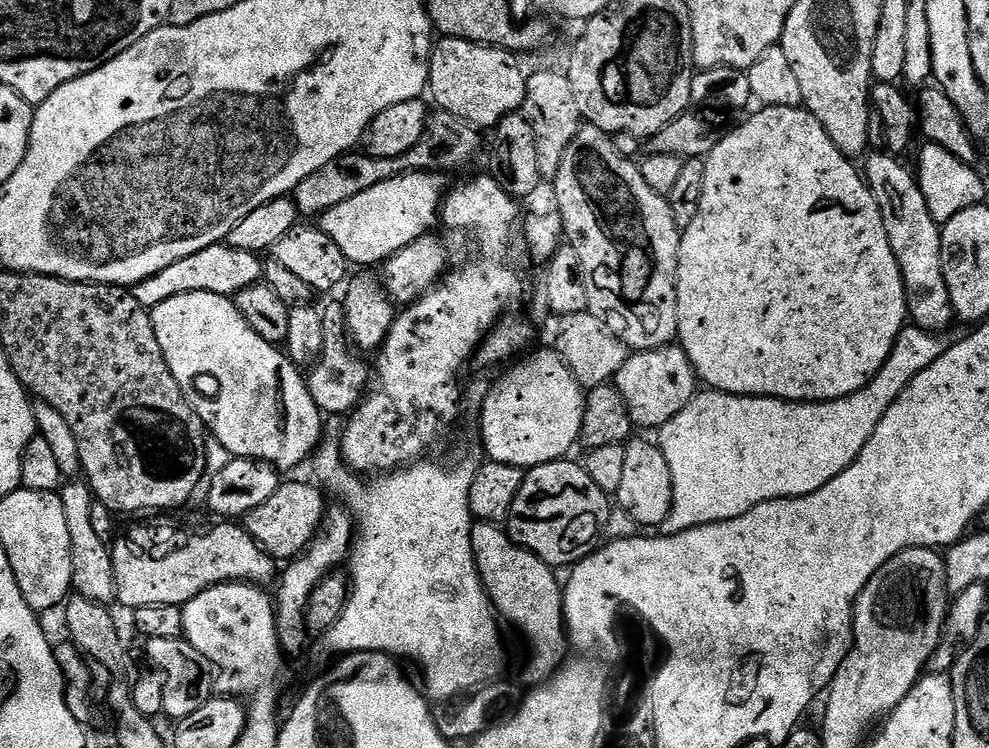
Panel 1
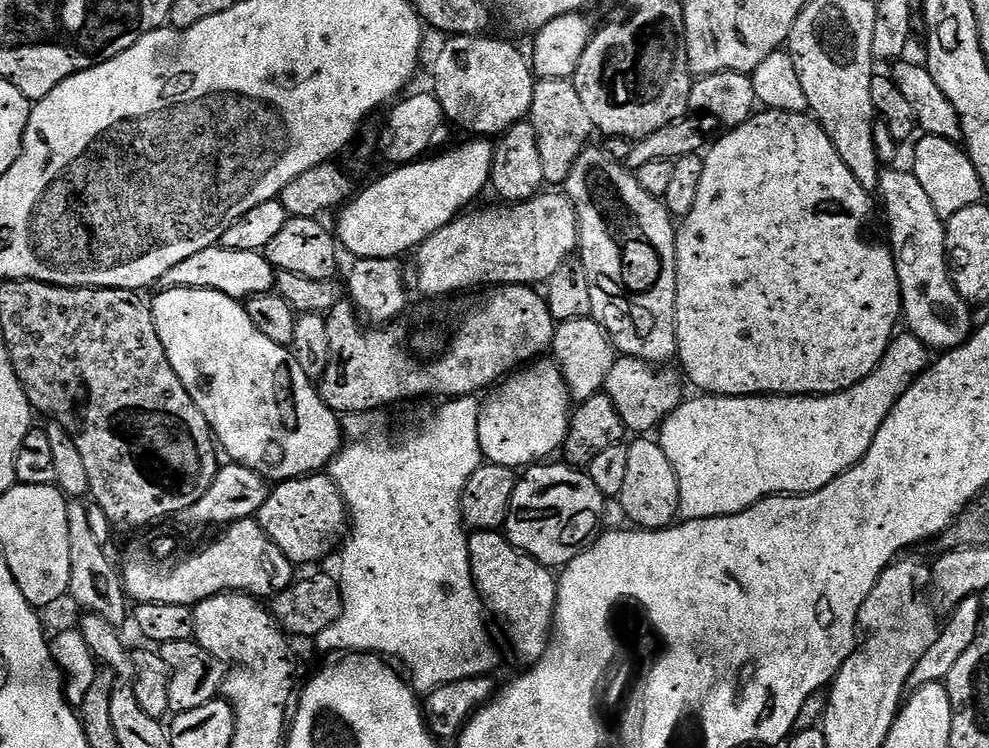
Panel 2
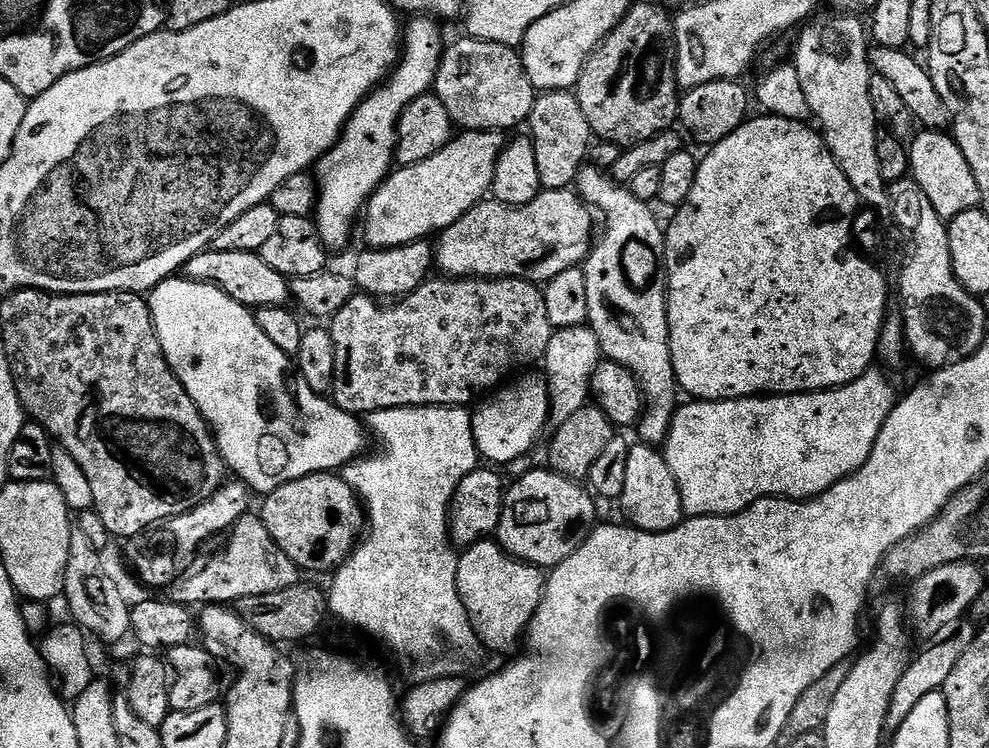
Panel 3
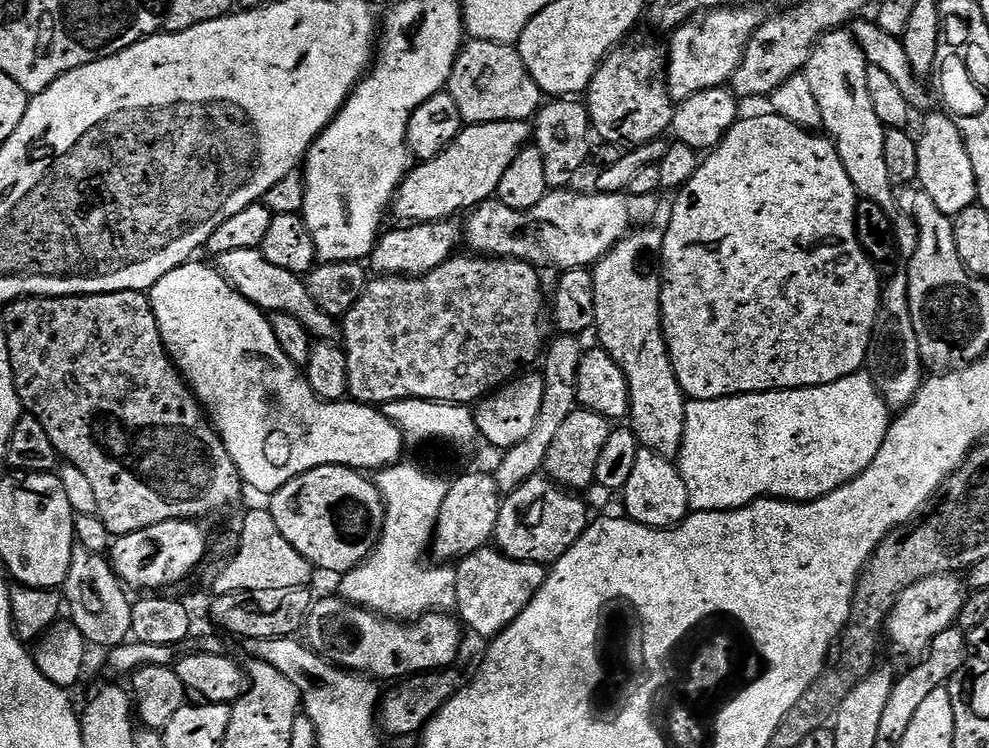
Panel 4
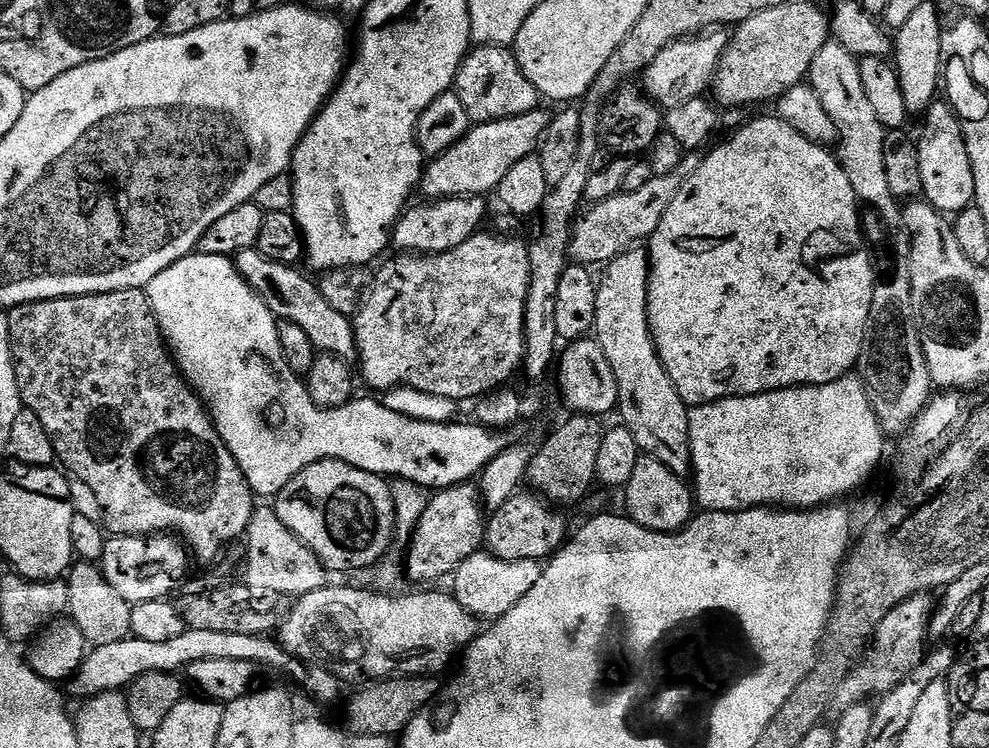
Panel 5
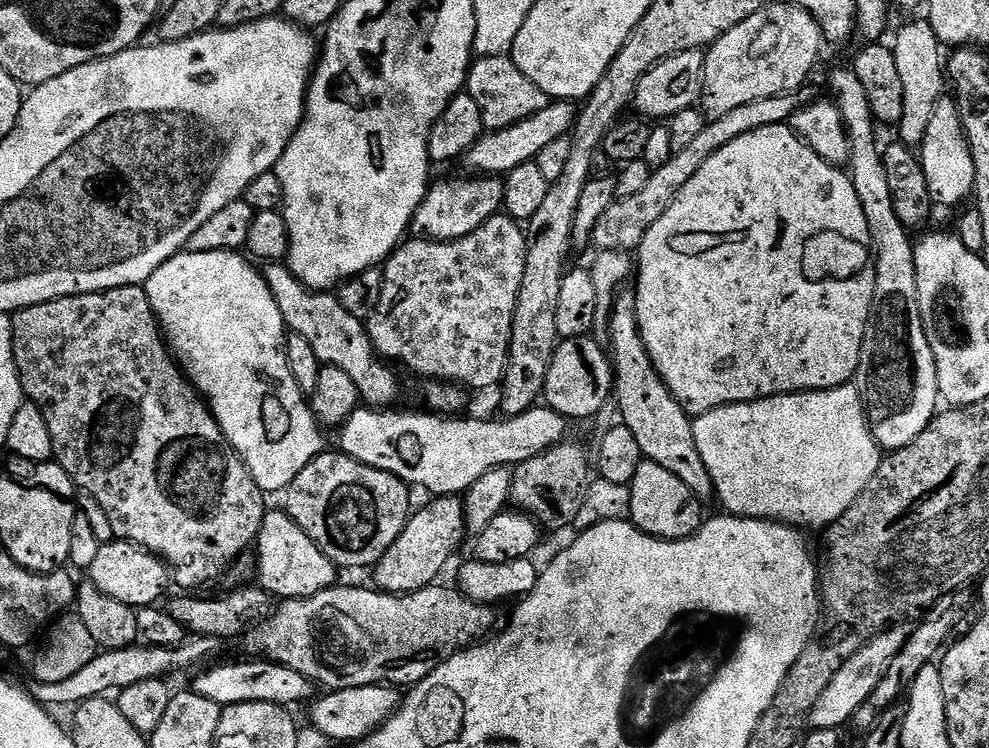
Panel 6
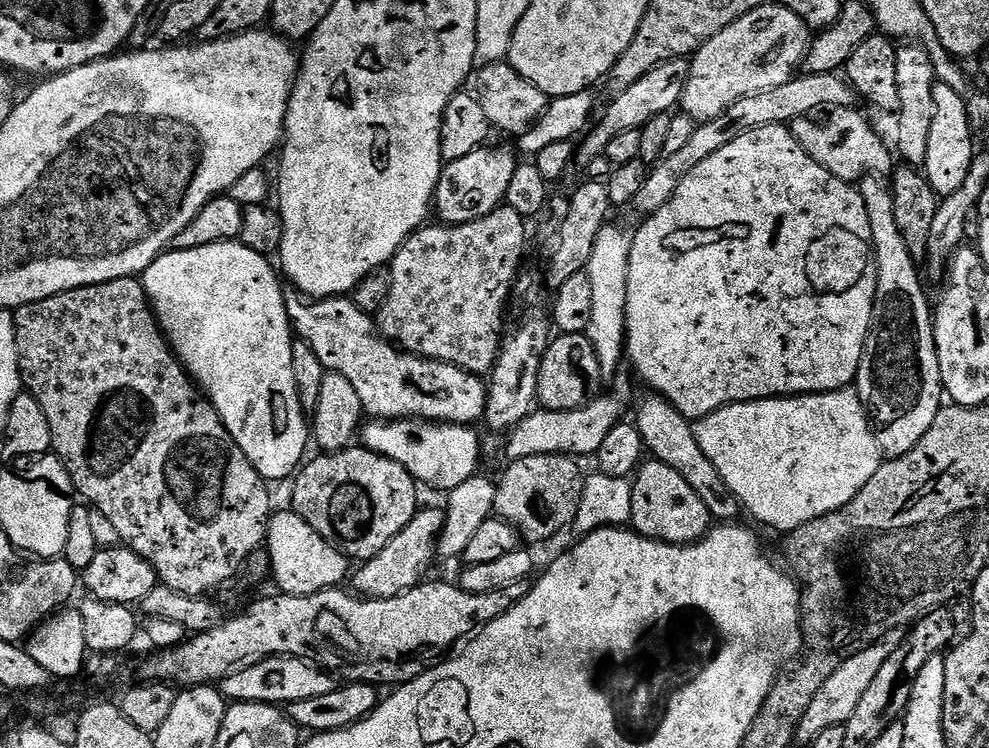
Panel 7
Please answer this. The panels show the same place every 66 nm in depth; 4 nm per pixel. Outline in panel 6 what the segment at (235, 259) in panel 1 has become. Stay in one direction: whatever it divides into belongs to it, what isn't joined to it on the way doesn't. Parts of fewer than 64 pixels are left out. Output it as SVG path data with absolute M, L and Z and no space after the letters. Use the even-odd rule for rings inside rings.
M280 262L269 263L263 274L264 281L270 286L270 294L274 294L274 302L278 302L278 310L282 310L287 331L302 334L302 338L314 346L314 354L318 354L321 365L338 366L338 370L343 370L354 381L354 386L358 386L360 399L365 405L395 405L392 403L400 392L399 378L388 369L391 367L387 363L378 359L365 321L354 318L354 314L346 311L339 295L306 287Z

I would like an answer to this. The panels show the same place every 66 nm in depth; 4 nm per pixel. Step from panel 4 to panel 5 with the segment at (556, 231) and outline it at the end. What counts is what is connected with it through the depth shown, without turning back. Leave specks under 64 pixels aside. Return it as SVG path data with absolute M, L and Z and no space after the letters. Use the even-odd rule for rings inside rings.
M685 155L678 170L665 176L652 175L650 182L646 182L646 186L642 186L639 190L623 191L617 196L611 196L602 202L591 205L587 209L589 212L585 211L575 221L572 230L571 259L575 263L585 266L597 266L596 264L607 266L623 252L629 252L631 248L651 241L654 230L658 230L658 222L662 222L662 214L666 214L666 210L670 210L670 202L674 202L678 190L682 190L684 179L690 174L694 174L694 170L698 170L700 161L699 155Z

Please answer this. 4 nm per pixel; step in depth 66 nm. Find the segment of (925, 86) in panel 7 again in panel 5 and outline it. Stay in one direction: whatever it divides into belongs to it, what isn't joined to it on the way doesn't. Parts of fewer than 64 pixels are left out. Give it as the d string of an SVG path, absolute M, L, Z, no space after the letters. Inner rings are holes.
M925 2L894 32L894 63L902 82L902 98L906 98L906 110L909 114L927 113L929 106L937 99L936 91L941 91L942 88L942 69L946 63L942 54L945 25L940 24L941 9L937 8L932 2Z

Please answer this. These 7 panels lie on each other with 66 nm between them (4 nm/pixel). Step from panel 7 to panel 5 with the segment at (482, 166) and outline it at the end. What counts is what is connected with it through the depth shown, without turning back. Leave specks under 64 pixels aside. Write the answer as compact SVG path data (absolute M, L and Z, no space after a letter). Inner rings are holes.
M482 196L453 198L423 202L415 208L409 207L396 221L390 237L391 247L400 254L437 256L454 246L462 246L470 237L481 231L484 215L488 212L489 201Z

